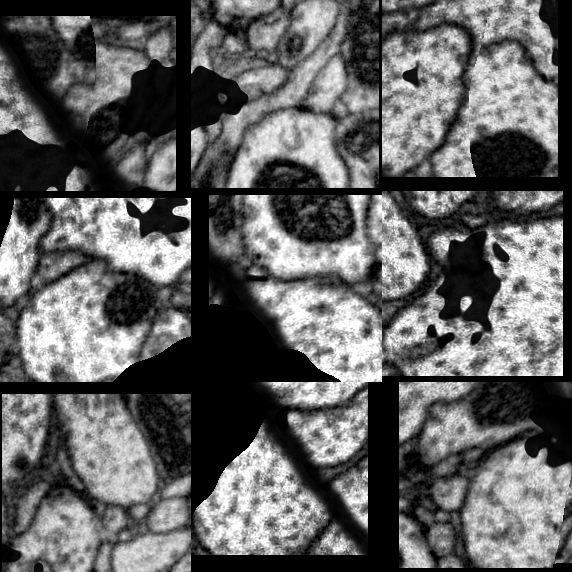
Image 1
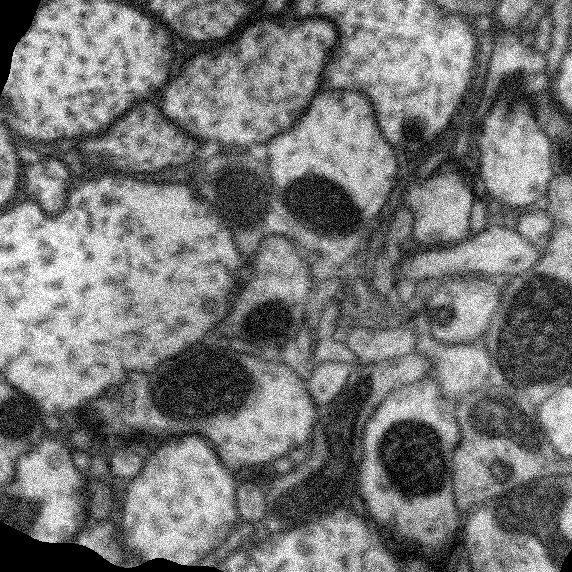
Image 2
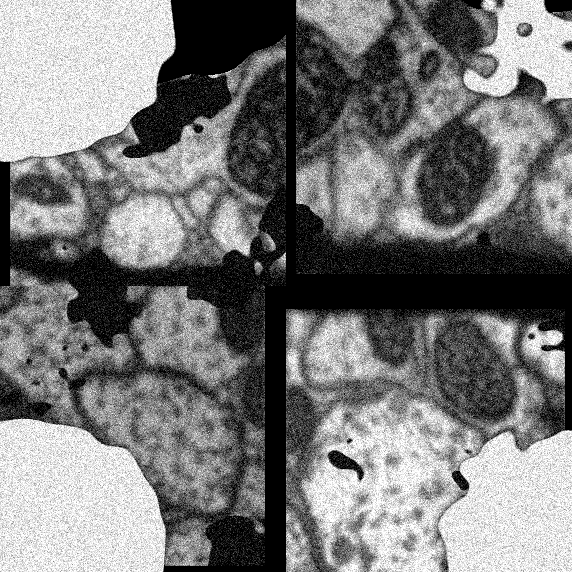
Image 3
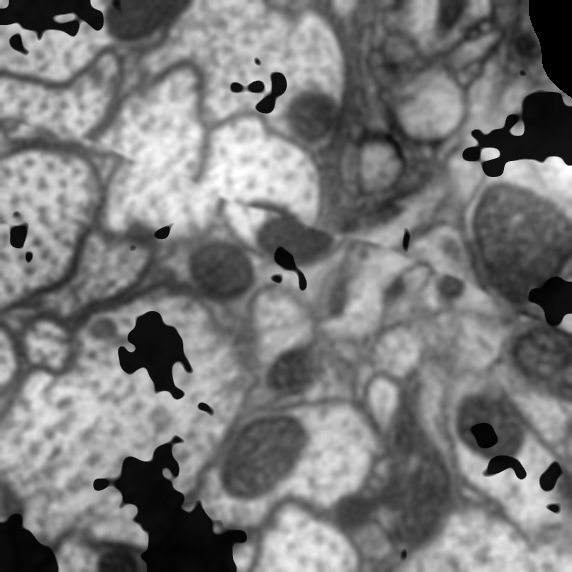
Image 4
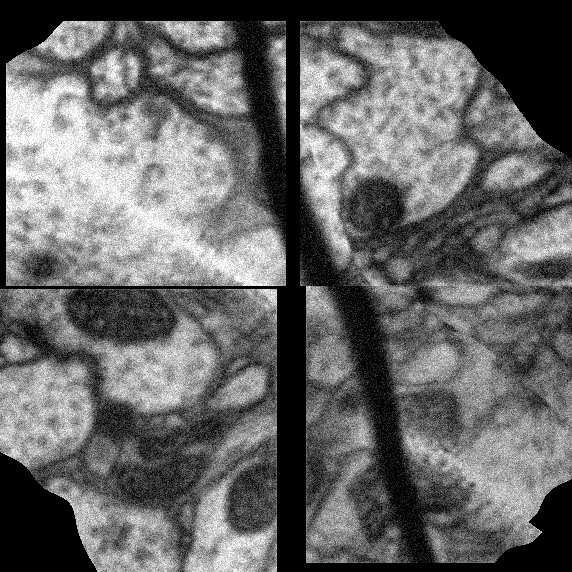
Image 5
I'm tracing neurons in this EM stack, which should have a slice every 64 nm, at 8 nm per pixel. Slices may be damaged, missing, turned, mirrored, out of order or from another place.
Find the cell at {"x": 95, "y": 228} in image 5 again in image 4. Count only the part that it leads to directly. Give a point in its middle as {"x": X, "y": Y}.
{"x": 110, "y": 449}

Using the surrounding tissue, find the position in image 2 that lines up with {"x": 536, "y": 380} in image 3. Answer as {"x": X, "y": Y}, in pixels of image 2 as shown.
{"x": 164, "y": 439}

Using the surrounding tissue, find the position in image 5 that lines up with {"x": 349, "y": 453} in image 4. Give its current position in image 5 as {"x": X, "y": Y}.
{"x": 171, "y": 387}

